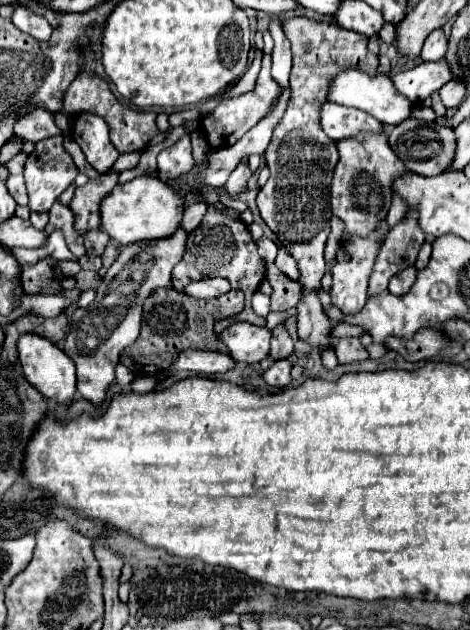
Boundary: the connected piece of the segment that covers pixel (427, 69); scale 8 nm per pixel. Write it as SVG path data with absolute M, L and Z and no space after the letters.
M445 58L437 62L421 62L409 70L401 70L393 76L395 88L407 96L409 100L423 102L433 92L437 92L443 84L453 80L453 72Z

